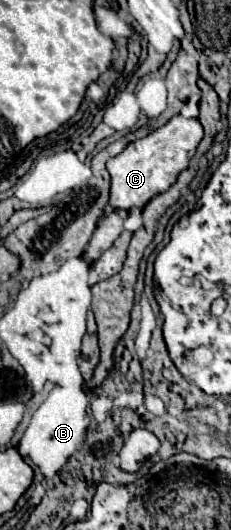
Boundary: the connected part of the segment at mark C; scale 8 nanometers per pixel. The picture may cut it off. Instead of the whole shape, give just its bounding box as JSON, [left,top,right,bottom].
[108,115,204,209]

